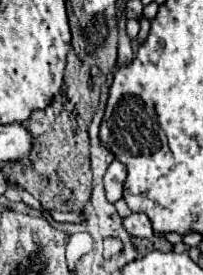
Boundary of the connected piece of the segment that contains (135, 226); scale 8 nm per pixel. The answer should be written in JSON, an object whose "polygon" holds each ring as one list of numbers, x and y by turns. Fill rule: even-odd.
{"polygon":[[131,213,127,219,123,219,123,225,133,237,153,237,153,227,145,213]]}

